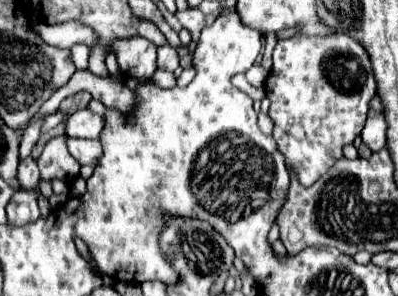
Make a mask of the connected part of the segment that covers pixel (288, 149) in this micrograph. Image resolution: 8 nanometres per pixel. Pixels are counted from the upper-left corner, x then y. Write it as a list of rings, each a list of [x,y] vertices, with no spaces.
[[[328,33],[326,37],[302,37],[302,35],[294,35],[290,39],[282,39],[278,41],[278,45],[274,47],[274,65],[272,65],[272,71],[270,71],[270,77],[266,81],[266,93],[270,97],[270,117],[274,121],[274,139],[280,147],[280,151],[284,153],[286,157],[286,165],[298,175],[300,183],[304,187],[316,183],[340,157],[342,157],[342,147],[346,143],[352,143],[362,127],[364,127],[364,121],[366,121],[366,115],[368,115],[368,107],[370,107],[370,99],[376,95],[376,81],[374,81],[374,71],[370,69],[370,57],[366,57],[366,49],[362,49],[362,45],[358,45],[358,41],[354,41],[352,37],[346,37],[344,33]]]

